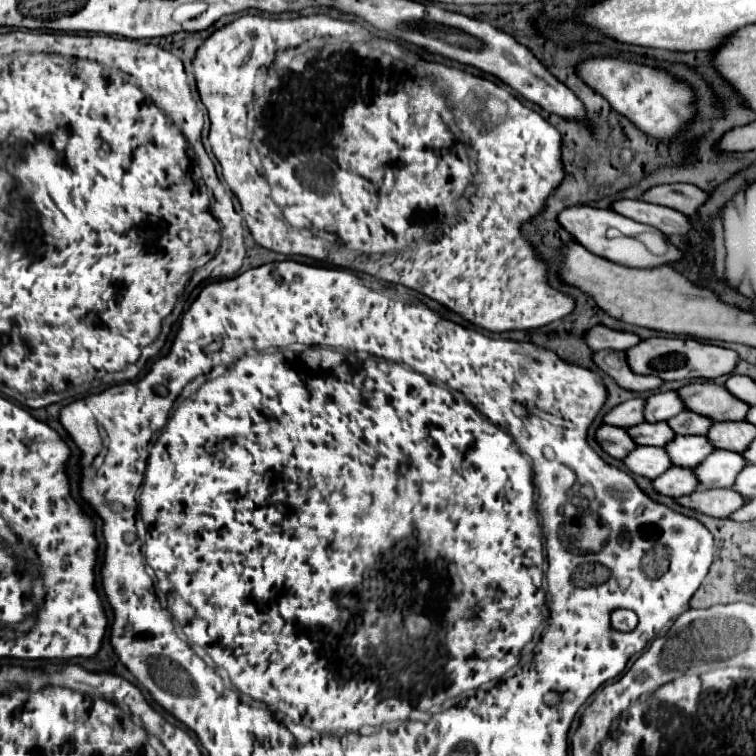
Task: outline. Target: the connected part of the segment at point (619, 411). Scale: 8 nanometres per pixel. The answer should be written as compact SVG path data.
M629 399L625 403L619 403L617 407L605 413L603 423L613 425L613 427L623 427L623 429L637 425L643 421L641 407L643 407L643 399Z

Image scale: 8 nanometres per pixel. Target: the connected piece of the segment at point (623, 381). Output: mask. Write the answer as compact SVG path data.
M597 351L593 353L593 363L607 373L621 389L643 393L643 391L653 391L663 385L661 379L653 375L633 375L629 371L629 365L625 363L625 353L623 351Z

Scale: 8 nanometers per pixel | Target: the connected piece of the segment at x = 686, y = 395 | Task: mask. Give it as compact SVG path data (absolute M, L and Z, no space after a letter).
M709 381L689 383L677 389L677 395L687 411L703 415L713 423L743 421L749 411L749 405L741 403L739 399L733 399L723 385L715 385Z

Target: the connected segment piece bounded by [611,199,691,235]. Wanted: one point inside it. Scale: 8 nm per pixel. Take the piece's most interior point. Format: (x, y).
(670, 222)

